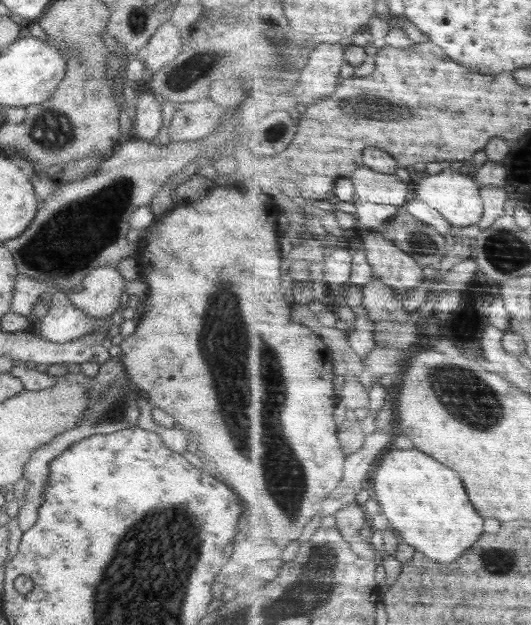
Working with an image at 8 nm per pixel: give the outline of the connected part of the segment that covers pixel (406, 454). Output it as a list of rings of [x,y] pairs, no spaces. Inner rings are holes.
[[[390,449],[376,465],[373,475],[376,477],[374,477],[375,489],[372,493],[380,504],[381,513],[387,516],[390,527],[402,531],[404,541],[415,547],[417,552],[425,553],[436,562],[452,564],[462,557],[462,553],[472,549],[484,535],[486,519],[472,505],[462,477],[456,473],[456,469],[440,463],[438,459],[426,455],[424,451]]]

